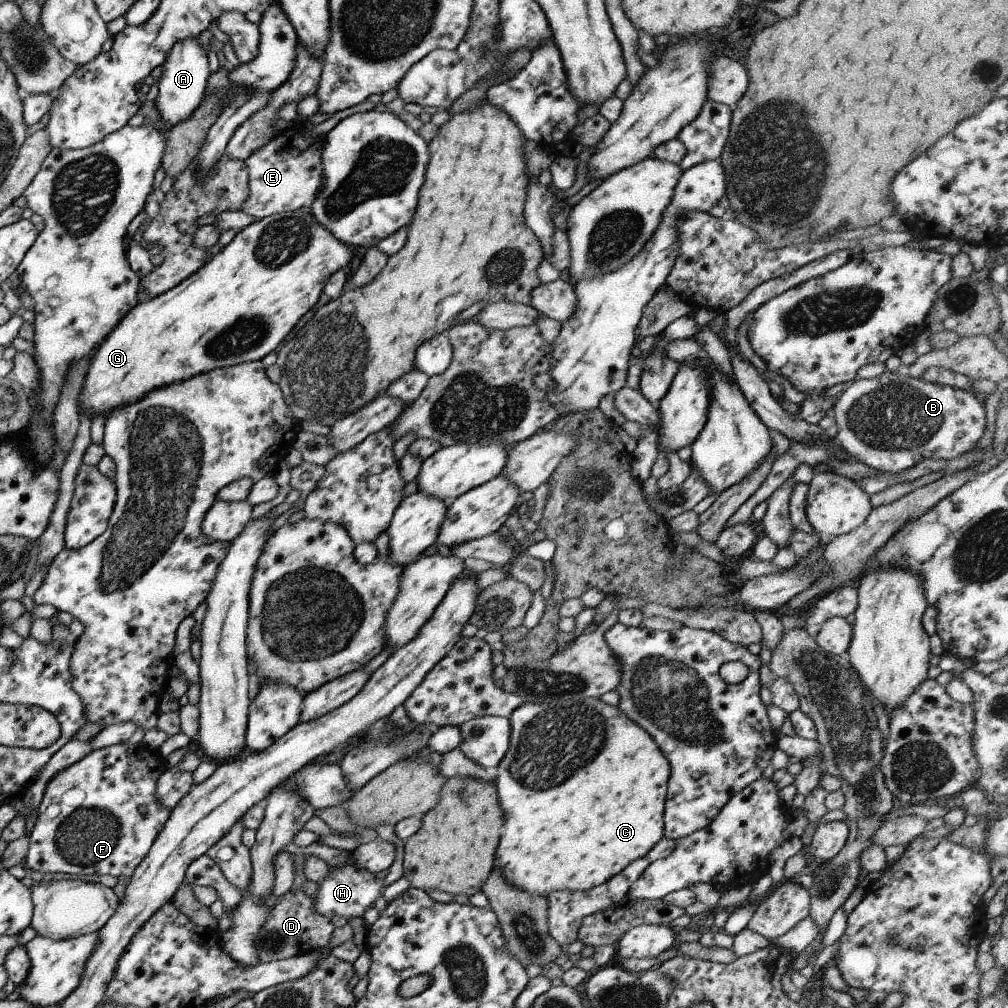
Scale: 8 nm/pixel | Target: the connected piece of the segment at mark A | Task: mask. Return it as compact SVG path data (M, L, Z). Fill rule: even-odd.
M198 37L186 38L176 42L163 64L163 72L157 80L159 86L158 96L155 101L161 123L168 128L188 120L192 112L202 104L204 92L210 78L210 62L206 50L200 46Z

